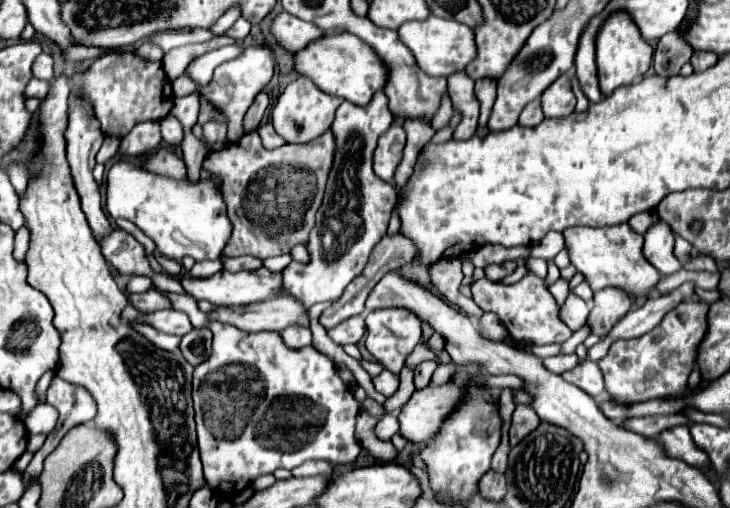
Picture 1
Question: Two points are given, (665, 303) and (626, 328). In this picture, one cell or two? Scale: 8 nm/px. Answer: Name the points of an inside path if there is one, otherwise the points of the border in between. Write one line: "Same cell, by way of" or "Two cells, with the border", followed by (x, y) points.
Same cell, by way of (634, 317)

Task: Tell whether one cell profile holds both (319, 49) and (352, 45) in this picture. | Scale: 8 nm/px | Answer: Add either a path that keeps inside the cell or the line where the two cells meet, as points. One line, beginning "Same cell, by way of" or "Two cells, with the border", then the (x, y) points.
Same cell, by way of (335, 43)

